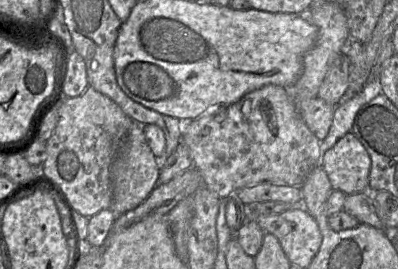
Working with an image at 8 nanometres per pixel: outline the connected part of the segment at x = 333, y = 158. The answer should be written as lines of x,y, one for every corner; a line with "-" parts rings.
347,133
327,150
320,165
333,190
346,195
369,191
371,158
354,133

